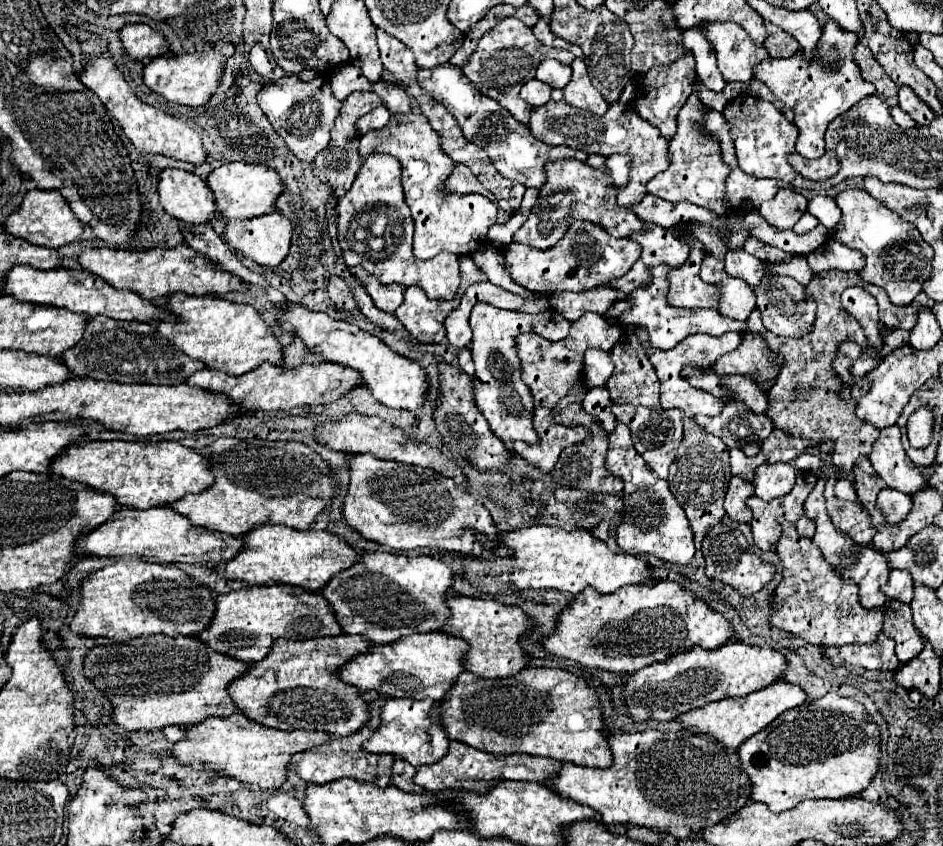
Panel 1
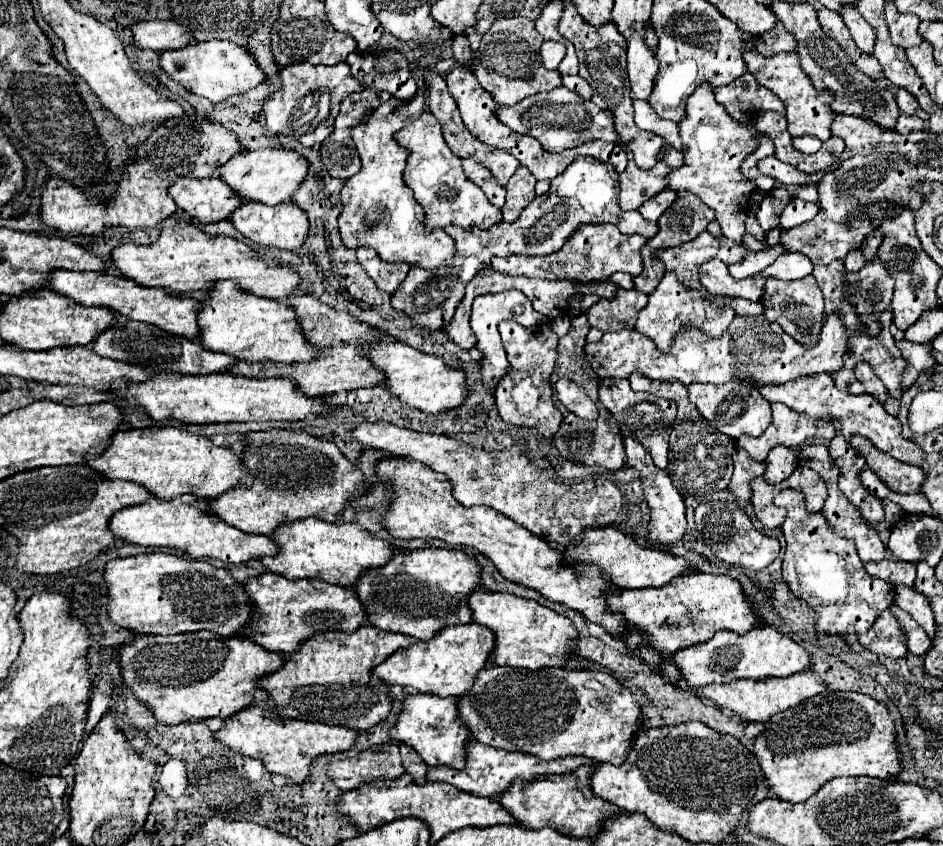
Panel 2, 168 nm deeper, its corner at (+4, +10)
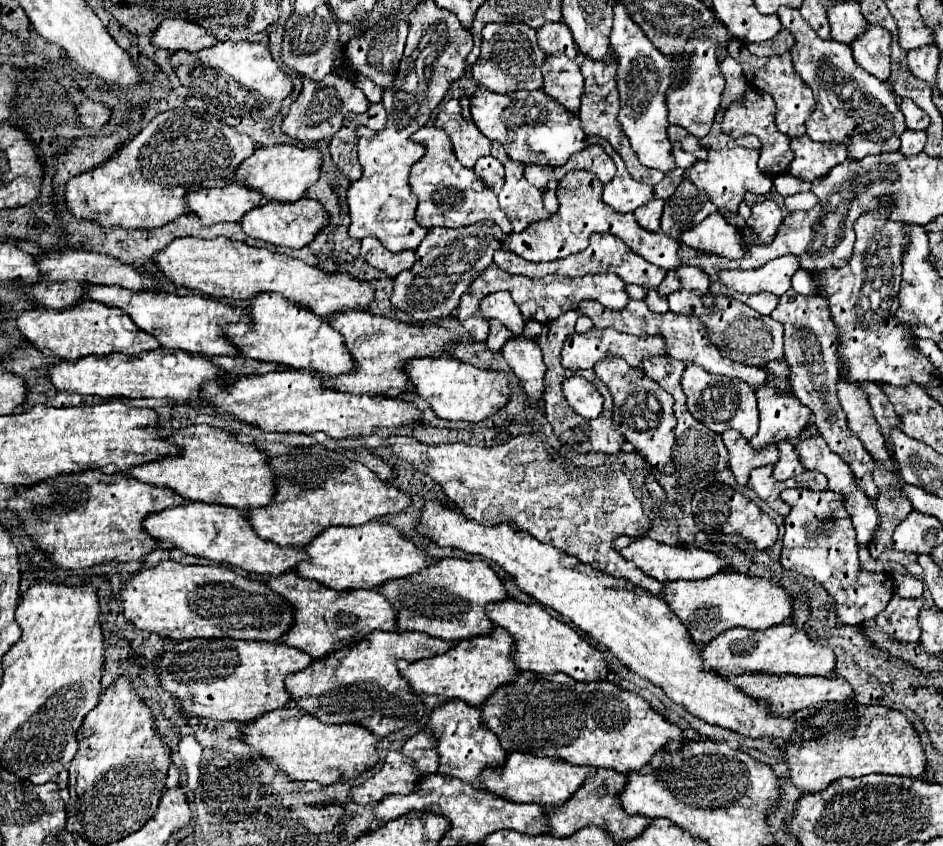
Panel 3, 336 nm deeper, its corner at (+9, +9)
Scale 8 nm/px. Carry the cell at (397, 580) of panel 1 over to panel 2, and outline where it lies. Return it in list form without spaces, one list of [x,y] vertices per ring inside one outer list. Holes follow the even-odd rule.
[[[429,547],[399,551],[387,565],[365,571],[353,591],[359,595],[373,627],[427,641],[449,625],[473,621],[467,601],[477,587],[481,587],[481,565],[473,551]]]

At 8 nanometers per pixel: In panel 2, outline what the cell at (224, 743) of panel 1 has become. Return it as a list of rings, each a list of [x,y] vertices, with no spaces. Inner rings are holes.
[[[249,707],[227,719],[227,727],[215,733],[215,739],[223,745],[239,751],[247,757],[263,761],[269,773],[281,773],[289,777],[295,785],[309,779],[311,763],[325,753],[349,751],[357,741],[357,731],[349,727],[331,727],[325,723],[309,723],[301,719],[281,719],[271,707]]]

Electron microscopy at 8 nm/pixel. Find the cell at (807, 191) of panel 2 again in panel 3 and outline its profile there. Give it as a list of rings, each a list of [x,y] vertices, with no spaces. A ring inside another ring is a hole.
[[[778,174],[778,176],[774,176],[774,188],[782,196],[794,196],[794,194],[810,192],[812,190],[810,182],[804,182],[800,178],[790,176],[790,174]]]

